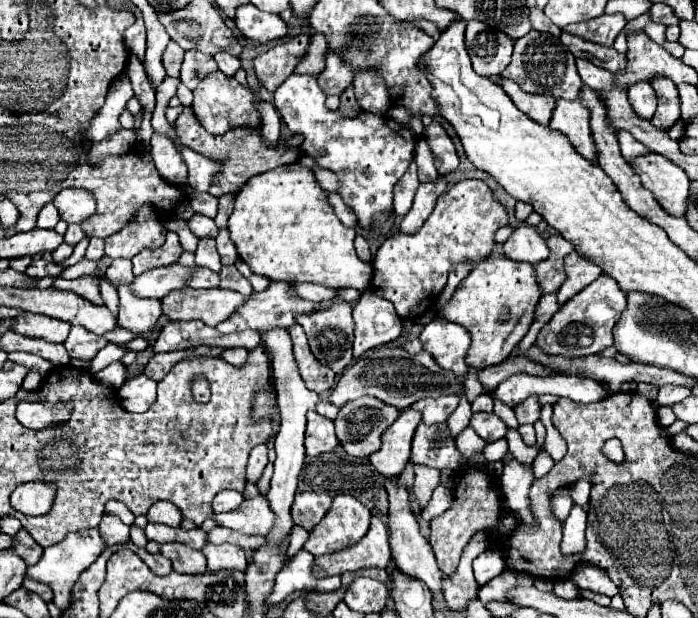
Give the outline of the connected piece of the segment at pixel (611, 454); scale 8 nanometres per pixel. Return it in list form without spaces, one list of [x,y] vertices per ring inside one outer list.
[[[617,438],[608,440],[604,444],[602,451],[607,458],[616,464],[621,464],[624,460],[624,453],[620,441]]]

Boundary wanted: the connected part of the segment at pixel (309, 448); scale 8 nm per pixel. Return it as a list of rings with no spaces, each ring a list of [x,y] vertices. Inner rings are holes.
[[[307,412],[307,432],[305,432],[305,452],[307,456],[319,456],[323,452],[339,446],[333,422],[317,412]]]

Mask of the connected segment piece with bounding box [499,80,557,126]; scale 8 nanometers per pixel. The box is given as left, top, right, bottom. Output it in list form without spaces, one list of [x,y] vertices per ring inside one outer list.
[[[499,80],[501,88],[509,94],[509,98],[513,100],[513,104],[525,112],[531,120],[541,122],[543,126],[549,126],[551,114],[555,110],[555,98],[553,96],[533,96],[533,94],[525,94],[513,80]]]

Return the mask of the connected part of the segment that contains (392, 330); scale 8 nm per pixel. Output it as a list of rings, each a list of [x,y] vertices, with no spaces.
[[[363,292],[353,310],[355,318],[355,342],[353,356],[359,358],[363,352],[395,340],[403,330],[403,318],[397,316],[395,308],[373,294]]]

